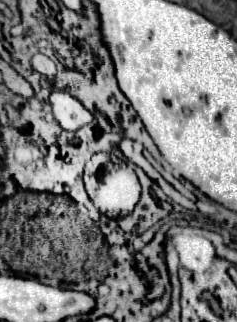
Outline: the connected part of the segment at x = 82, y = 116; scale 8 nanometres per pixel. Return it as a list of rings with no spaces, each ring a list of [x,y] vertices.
[[[52,92],[50,94],[50,106],[52,106],[52,114],[56,118],[56,122],[64,128],[64,130],[78,130],[84,124],[92,122],[92,114],[76,100],[72,98],[68,92]]]

